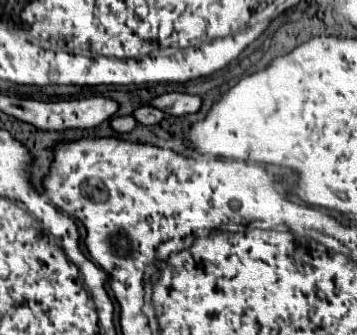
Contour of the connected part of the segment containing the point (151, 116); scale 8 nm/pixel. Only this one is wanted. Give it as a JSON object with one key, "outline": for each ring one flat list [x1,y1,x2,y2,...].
{"outline":[[141,106,141,108,133,110,133,118,143,126,159,124,159,120,163,120,163,112,159,112,157,108,151,108,151,106]]}

